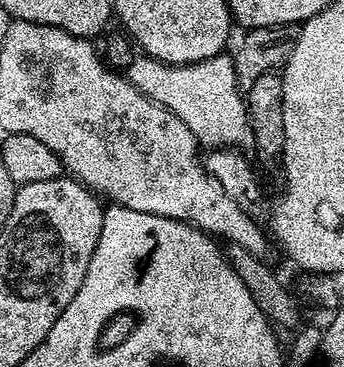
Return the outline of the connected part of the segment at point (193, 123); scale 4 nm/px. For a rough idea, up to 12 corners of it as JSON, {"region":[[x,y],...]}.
{"region":[[229,55],[124,75],[203,149],[251,143]]}

